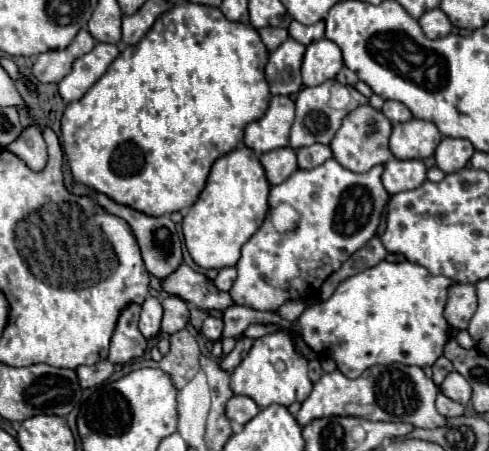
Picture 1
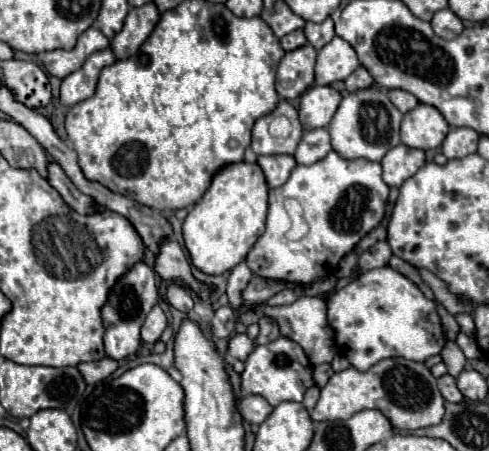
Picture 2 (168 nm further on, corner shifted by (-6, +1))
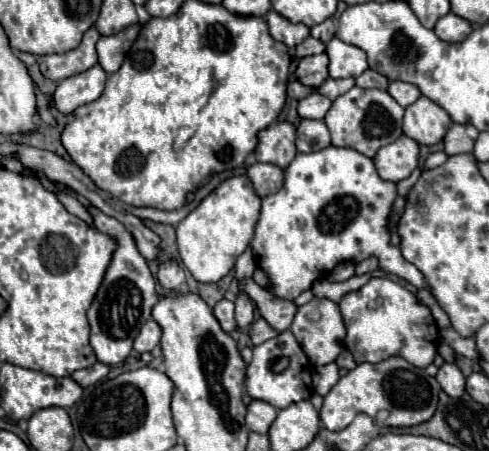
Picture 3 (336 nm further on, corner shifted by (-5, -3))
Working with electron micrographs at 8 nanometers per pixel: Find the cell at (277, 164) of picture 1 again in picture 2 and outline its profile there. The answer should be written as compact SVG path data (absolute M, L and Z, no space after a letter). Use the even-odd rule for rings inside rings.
M262 155L258 157L258 165L264 171L268 187L280 187L290 177L290 171L296 167L292 155Z

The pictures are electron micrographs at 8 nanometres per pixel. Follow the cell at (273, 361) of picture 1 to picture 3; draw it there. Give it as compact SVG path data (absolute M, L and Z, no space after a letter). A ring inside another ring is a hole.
M283 331L277 337L253 347L253 359L247 365L245 389L251 399L267 401L269 405L283 409L291 403L309 399L311 389L311 373L309 373L309 359L303 353L301 345L295 341L291 331Z

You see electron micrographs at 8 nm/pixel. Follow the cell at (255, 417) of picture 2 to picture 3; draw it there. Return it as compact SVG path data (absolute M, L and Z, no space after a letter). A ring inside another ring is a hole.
M251 401L251 405L247 407L247 427L249 431L257 431L257 433L267 433L271 423L277 417L277 409L273 405L269 405L267 401Z

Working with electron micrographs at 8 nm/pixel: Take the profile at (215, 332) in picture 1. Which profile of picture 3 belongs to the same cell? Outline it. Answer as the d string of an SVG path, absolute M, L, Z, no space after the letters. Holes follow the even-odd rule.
M221 299L217 305L215 305L215 309L213 309L213 313L215 313L215 317L217 317L217 321L219 321L219 325L221 325L221 329L225 331L225 333L231 333L233 329L237 329L237 325L235 325L235 317L233 317L233 303L231 301L227 301L227 299Z

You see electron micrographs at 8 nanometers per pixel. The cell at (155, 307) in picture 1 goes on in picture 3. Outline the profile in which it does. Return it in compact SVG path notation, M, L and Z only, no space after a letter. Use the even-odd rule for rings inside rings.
M149 319L149 321L143 325L141 333L137 335L133 349L135 349L137 353L153 351L153 347L159 343L159 339L161 339L161 327L159 327L159 323L157 323L157 321Z

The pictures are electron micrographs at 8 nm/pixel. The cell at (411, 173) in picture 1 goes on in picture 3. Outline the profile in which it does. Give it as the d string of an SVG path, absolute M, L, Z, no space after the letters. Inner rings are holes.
M401 135L401 139L397 139L397 143L391 143L389 147L381 147L381 151L377 151L373 161L375 161L377 173L383 181L399 183L417 169L419 145L413 139Z

